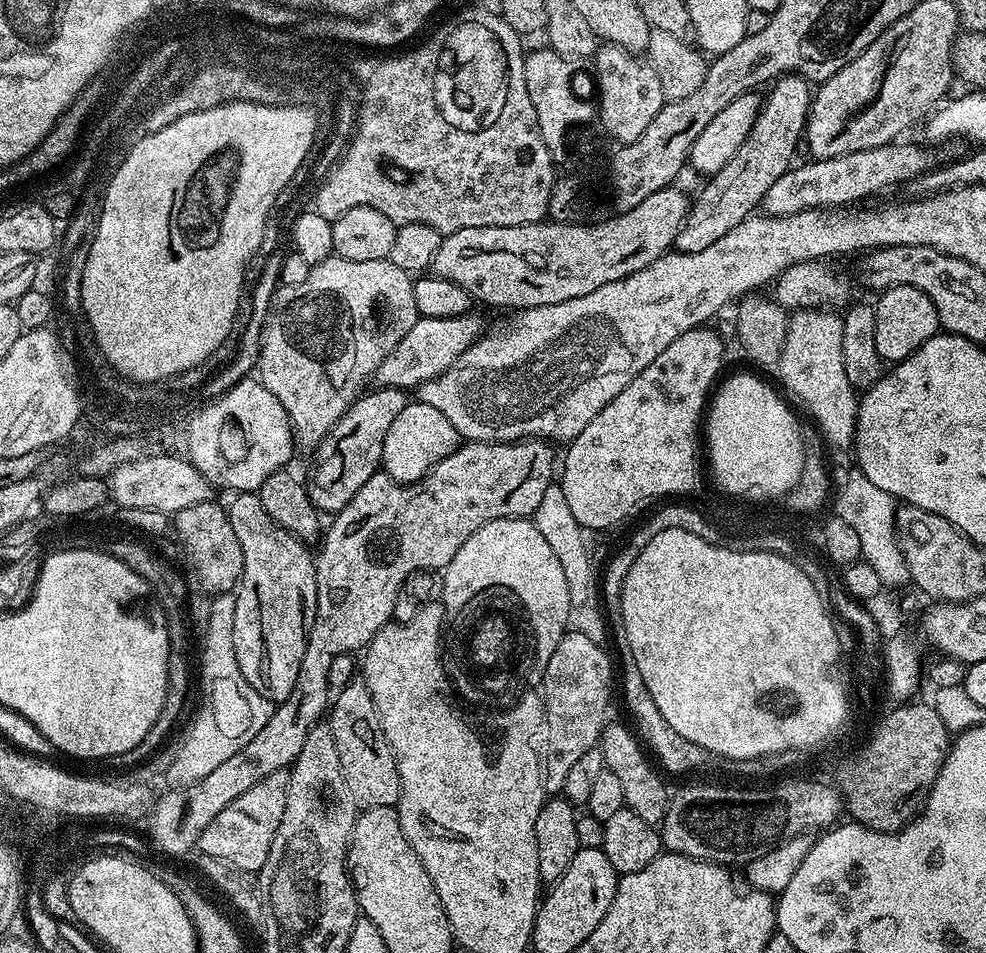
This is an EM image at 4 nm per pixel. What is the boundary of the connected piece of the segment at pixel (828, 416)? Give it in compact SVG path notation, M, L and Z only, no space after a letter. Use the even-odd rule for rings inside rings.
M802 308L791 313L788 322L788 333L782 348L778 365L780 380L808 407L810 415L816 419L824 440L832 448L853 447L856 438L856 409L858 392L850 386L850 378L846 378L846 369L842 366L842 326L843 319L835 316L835 311L822 308Z

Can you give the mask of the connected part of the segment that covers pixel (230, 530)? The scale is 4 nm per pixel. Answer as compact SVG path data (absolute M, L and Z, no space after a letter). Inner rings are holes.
M212 500L198 502L174 516L174 536L184 547L184 560L196 579L195 587L205 594L232 592L244 573L242 542L238 542L234 526L230 526L225 505L216 503Z

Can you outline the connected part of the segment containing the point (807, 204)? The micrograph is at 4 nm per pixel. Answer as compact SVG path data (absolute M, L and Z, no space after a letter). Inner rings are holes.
M893 142L874 150L856 150L854 154L844 154L838 158L809 159L808 164L797 163L786 174L782 174L782 178L778 178L770 190L766 190L763 211L769 216L789 216L815 208L835 210L856 206L867 201L864 200L867 196L876 196L895 184L907 185L908 181L937 167L938 159L934 153L927 152L932 150L923 143L904 143Z

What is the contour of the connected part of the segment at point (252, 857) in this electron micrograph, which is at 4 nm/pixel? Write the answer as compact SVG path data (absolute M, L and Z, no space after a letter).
M275 772L262 782L250 786L242 798L234 798L222 814L202 830L199 851L210 858L224 859L227 865L240 868L242 871L259 873L270 854L270 846L274 842L274 834L278 834L278 826L282 822L282 813L286 811L286 790L288 789L288 772Z

